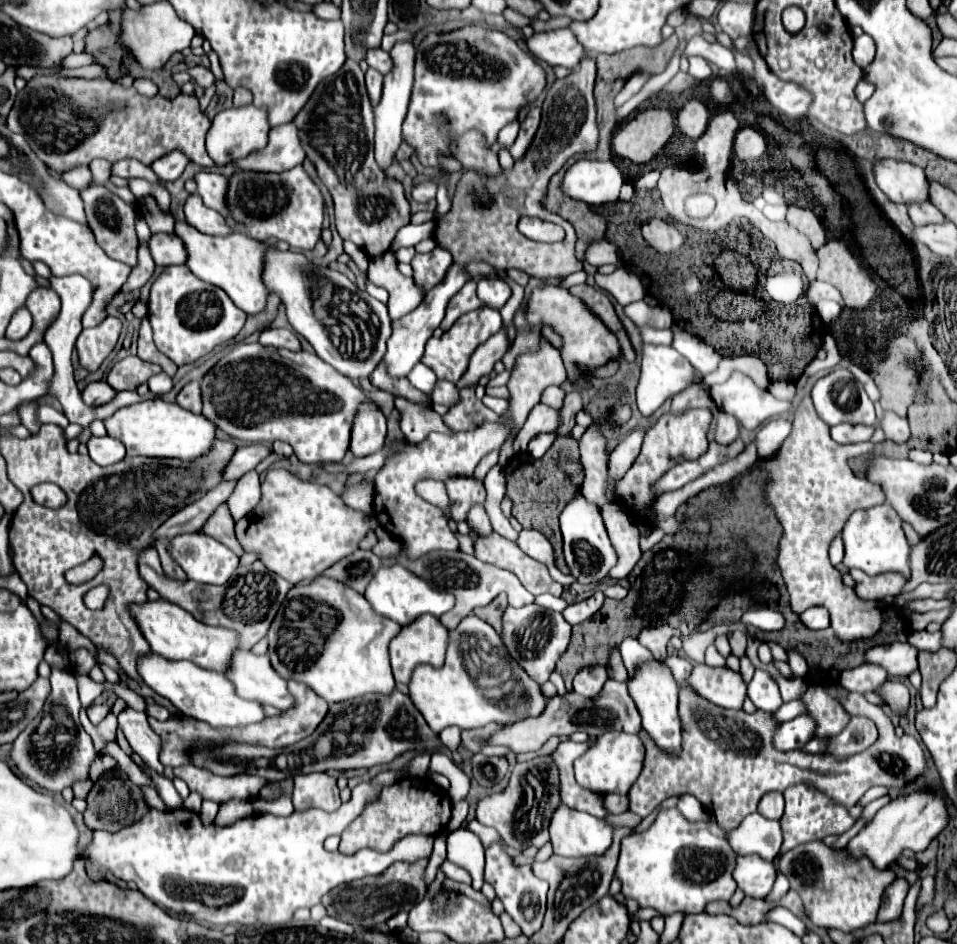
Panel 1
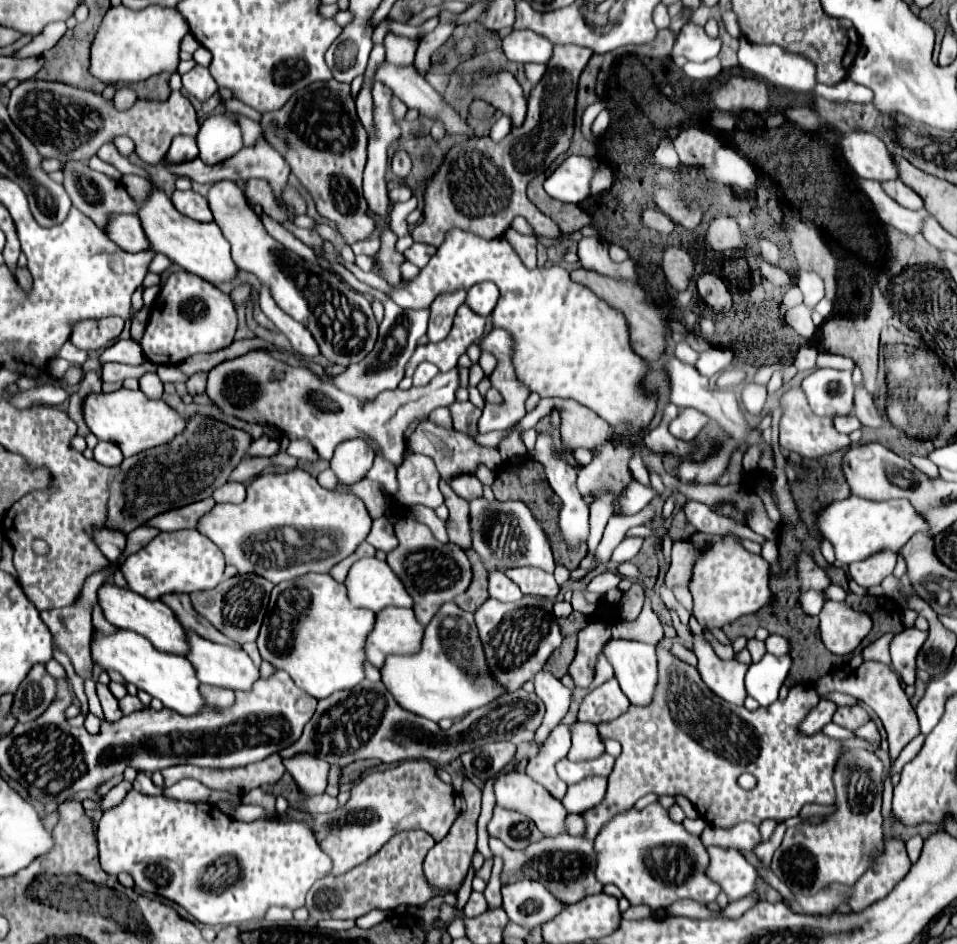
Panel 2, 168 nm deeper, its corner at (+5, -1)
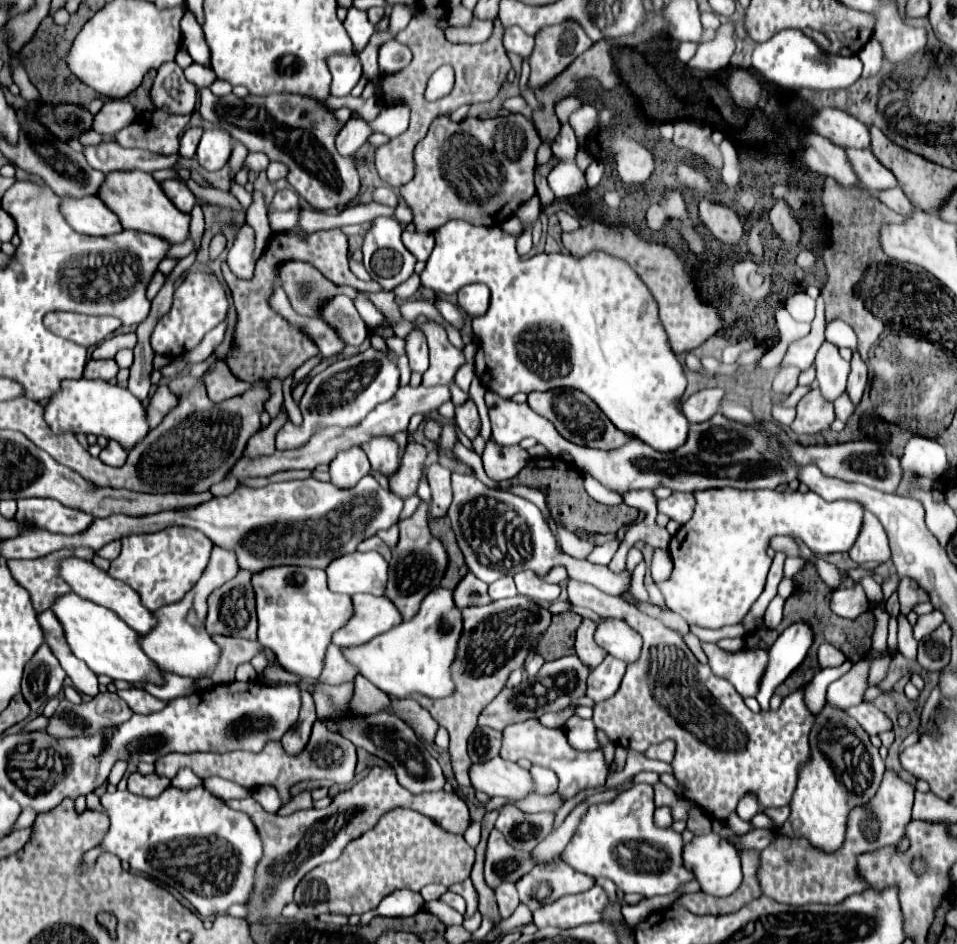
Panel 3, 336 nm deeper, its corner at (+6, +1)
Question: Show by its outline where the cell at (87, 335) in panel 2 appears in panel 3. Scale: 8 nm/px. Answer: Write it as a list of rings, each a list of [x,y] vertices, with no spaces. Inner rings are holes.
[[[54,311],[44,317],[44,325],[58,337],[70,339],[82,347],[96,347],[120,327],[116,317],[90,317],[80,313]]]

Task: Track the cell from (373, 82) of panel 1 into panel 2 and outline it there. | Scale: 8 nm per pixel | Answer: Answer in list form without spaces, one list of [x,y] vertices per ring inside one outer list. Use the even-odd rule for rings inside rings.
[[[363,85],[359,95],[357,95],[357,101],[355,101],[357,103],[357,115],[359,115],[361,123],[363,123],[363,127],[367,129],[367,133],[373,131],[373,115],[371,115],[373,97],[369,95],[369,91],[371,91],[371,85]]]

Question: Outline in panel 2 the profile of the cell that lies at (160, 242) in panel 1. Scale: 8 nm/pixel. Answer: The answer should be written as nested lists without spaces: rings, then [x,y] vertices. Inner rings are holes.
[[[113,215],[111,223],[107,225],[107,235],[115,241],[121,249],[133,251],[151,251],[151,243],[145,237],[141,227],[141,219],[137,215]]]

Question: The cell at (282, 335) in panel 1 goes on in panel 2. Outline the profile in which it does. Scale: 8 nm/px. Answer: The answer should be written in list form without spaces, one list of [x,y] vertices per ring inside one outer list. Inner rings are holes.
[[[263,287],[260,289],[259,304],[262,312],[267,318],[284,333],[285,337],[289,339],[291,347],[305,355],[305,357],[315,357],[319,355],[319,347],[315,343],[315,339],[311,337],[311,333],[297,321],[293,321],[289,315],[281,310],[275,303],[274,299],[271,299],[269,291]]]

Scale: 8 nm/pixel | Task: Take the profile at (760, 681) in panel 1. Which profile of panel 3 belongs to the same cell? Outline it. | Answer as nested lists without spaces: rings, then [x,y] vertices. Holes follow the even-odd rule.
[[[792,623],[770,647],[770,661],[764,671],[760,693],[756,695],[762,711],[770,708],[770,697],[774,689],[804,661],[810,645],[814,641],[814,631],[808,623]]]

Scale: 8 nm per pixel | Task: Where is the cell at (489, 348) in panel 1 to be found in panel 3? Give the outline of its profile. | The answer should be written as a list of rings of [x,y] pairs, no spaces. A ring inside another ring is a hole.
[[[374,437],[370,443],[362,445],[372,469],[390,477],[398,469],[398,445],[392,437]]]

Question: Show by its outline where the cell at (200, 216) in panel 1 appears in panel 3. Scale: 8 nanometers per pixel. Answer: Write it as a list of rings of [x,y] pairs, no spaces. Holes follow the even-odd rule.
[[[168,179],[160,183],[162,191],[168,195],[168,199],[182,211],[182,213],[190,213],[194,207],[196,197],[192,195],[192,191],[178,179]]]

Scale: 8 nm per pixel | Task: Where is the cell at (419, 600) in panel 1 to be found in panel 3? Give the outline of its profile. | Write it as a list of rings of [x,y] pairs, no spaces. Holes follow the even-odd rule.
[[[378,551],[344,553],[326,567],[328,587],[338,593],[384,595],[388,567]]]

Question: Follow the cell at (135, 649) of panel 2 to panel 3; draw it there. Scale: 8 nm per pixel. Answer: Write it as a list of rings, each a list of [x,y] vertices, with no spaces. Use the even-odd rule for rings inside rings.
[[[64,593],[52,603],[50,611],[60,621],[66,643],[72,649],[72,653],[78,659],[82,659],[96,675],[108,675],[112,679],[132,681],[136,685],[140,685],[142,681],[152,681],[156,685],[162,683],[162,673],[158,665],[138,645],[138,633],[130,629],[110,609],[104,609],[88,599],[82,599],[76,593]]]

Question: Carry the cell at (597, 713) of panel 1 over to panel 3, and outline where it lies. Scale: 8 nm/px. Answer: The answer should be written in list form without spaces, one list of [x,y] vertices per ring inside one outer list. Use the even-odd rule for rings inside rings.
[[[608,655],[608,657],[590,673],[586,695],[588,695],[590,699],[594,699],[596,703],[612,697],[612,693],[616,693],[618,687],[620,687],[620,681],[622,681],[622,677],[624,677],[624,671],[626,671],[624,661]]]

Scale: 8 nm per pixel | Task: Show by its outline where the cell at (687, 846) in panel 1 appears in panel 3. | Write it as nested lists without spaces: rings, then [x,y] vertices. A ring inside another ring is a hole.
[[[636,783],[608,803],[590,805],[580,819],[580,829],[564,847],[560,859],[572,869],[592,877],[606,877],[624,893],[642,893],[646,897],[674,893],[678,885],[692,881],[694,875],[682,863],[682,837],[674,829],[660,829],[652,821],[654,789]]]

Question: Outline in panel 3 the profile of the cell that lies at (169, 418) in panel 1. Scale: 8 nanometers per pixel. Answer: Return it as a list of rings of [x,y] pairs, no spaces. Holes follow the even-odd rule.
[[[104,379],[60,381],[60,393],[56,393],[56,397],[52,397],[44,407],[44,419],[54,433],[72,431],[74,435],[104,435],[118,441],[124,449],[132,449],[150,431],[144,405],[128,389],[110,385]]]

